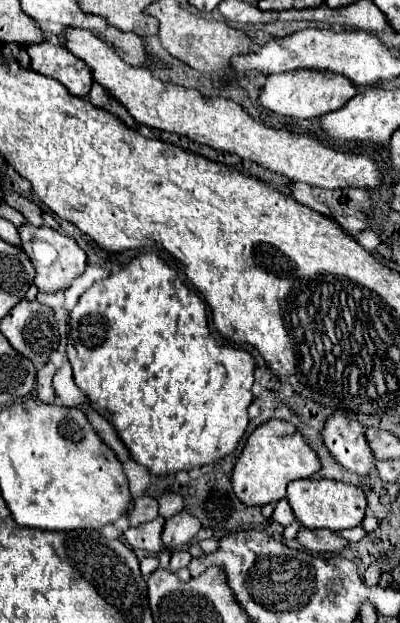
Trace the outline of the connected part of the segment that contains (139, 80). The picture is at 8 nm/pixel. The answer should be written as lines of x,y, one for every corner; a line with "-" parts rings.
64,28
66,48
84,60
92,70
92,76
118,100
126,106
126,110
134,116
138,124
174,132
180,136
188,136
198,144
212,146
216,150
224,150
228,154
236,154
240,158
258,162
260,166
288,176
292,182
306,182
318,188
378,188
382,184
380,166
372,156
354,154
334,150
314,136
296,134
290,130
268,128
262,122
256,122
240,104
234,100
216,96
208,98
198,90
176,86
170,82
162,82
152,76
148,68
132,68
122,56
108,46
104,40
94,36
88,30

